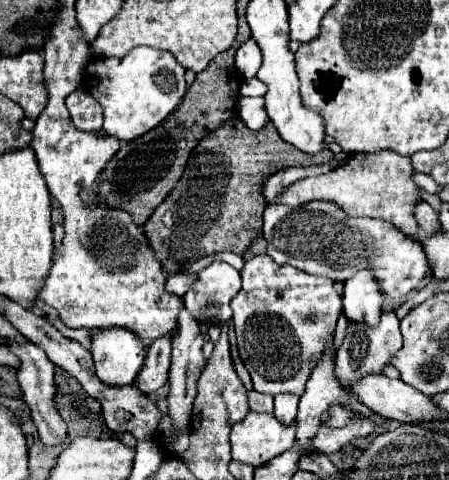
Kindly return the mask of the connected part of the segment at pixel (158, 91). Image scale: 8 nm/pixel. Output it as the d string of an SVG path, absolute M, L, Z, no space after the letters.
M135 47L125 57L95 57L85 65L83 89L103 107L103 131L119 141L133 141L159 125L181 103L187 83L185 69L171 53Z

